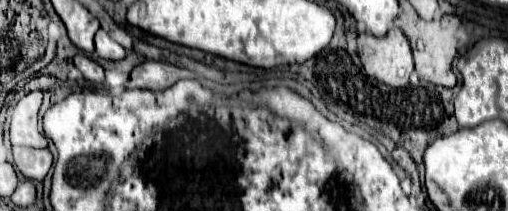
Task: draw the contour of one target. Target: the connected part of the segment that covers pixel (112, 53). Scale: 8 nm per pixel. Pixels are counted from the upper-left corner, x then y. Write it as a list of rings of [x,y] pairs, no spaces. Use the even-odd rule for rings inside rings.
[[[98,30],[96,32],[96,54],[106,60],[122,60],[126,56],[126,50],[118,42],[110,40],[110,36],[104,30]]]

